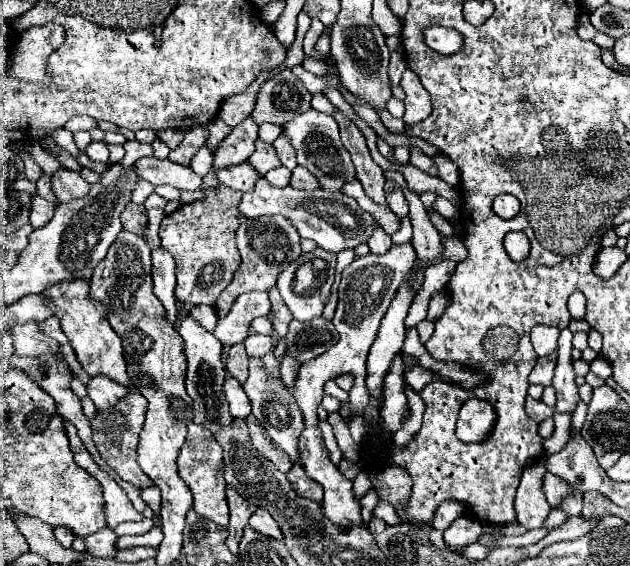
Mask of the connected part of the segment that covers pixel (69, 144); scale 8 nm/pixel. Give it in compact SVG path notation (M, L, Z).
M55 128L55 130L51 132L51 138L53 138L53 140L55 140L55 144L59 144L63 150L67 150L67 152L69 152L69 154L73 154L73 156L77 156L79 148L75 146L73 136L71 136L71 132L69 132L69 130L65 130L65 128Z

